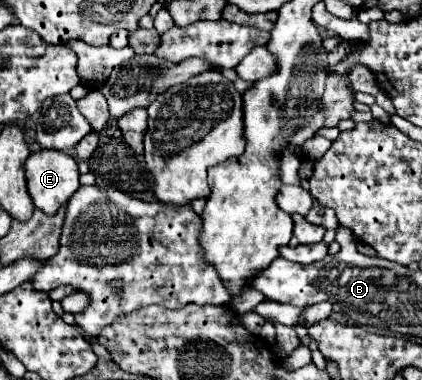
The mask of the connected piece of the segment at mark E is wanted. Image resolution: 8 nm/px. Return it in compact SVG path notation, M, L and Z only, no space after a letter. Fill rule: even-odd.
M41 149L37 153L31 153L25 163L25 179L27 179L27 191L35 203L37 209L41 209L45 215L55 215L61 205L65 205L71 195L79 189L79 169L71 155L63 151L47 151Z

